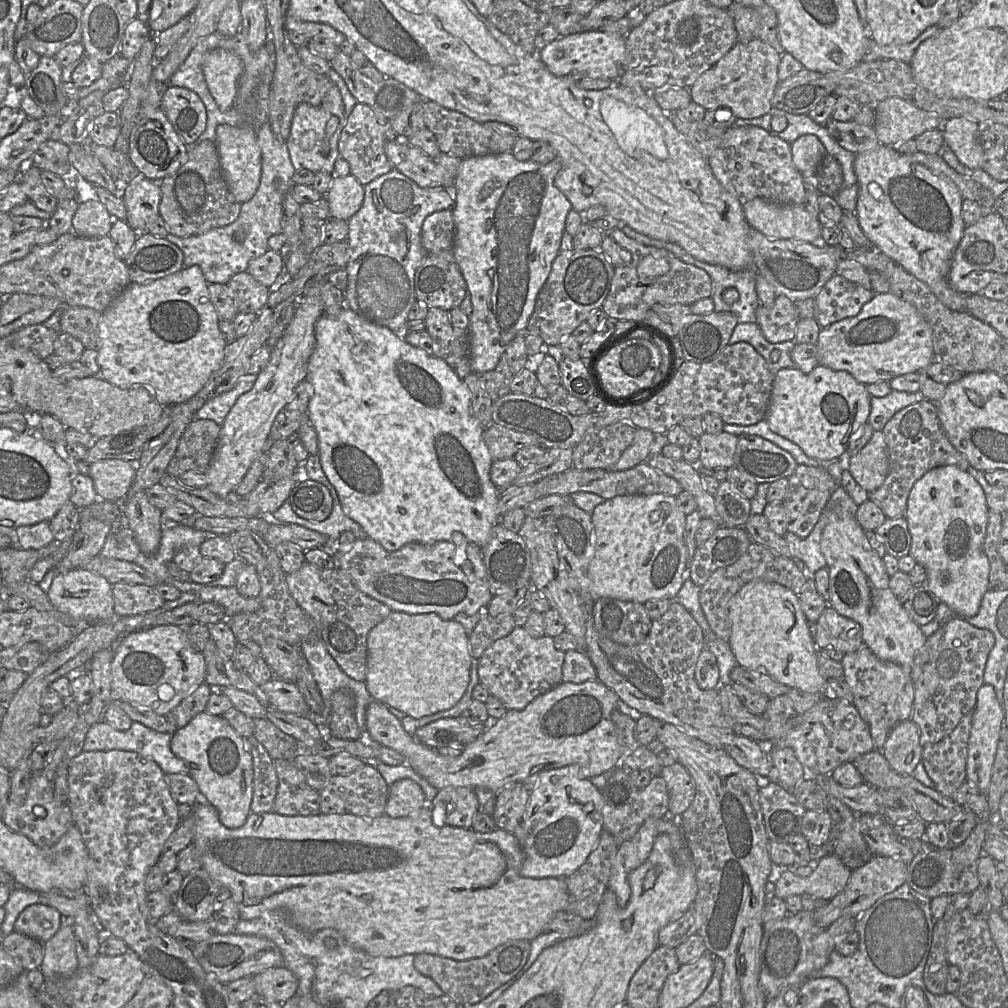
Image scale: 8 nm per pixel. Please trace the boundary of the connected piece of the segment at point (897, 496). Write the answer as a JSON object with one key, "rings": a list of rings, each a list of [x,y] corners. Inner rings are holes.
{"rings":[[[926,399],[896,412],[882,432],[888,449],[889,470],[883,484],[869,493],[869,499],[881,508],[887,518],[905,517],[911,488],[927,471],[948,465],[967,471],[970,466],[965,456],[947,439],[936,404]]]}

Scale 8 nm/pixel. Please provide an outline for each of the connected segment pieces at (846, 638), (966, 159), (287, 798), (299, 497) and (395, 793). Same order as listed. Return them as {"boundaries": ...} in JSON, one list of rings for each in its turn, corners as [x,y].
{"boundaries":[[[[827,606],[815,623],[814,642],[817,648],[833,648],[843,653],[853,652],[864,645],[861,626]]],[[[965,117],[943,120],[945,146],[972,170],[982,169],[984,152],[978,141],[978,123]]],[[[293,760],[273,761],[278,786],[271,812],[284,816],[321,814],[319,791],[308,785]]],[[[310,479],[297,483],[288,501],[298,516],[311,521],[323,521],[332,511],[332,497],[328,488]]],[[[400,779],[388,787],[385,814],[389,817],[405,817],[425,805],[427,805],[427,801],[424,792],[411,779]]]]}

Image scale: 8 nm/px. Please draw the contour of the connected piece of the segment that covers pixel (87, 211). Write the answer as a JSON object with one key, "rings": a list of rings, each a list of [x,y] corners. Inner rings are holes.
{"rings":[[[98,200],[79,204],[73,220],[72,231],[85,238],[101,238],[109,234],[114,221],[106,207]]]}

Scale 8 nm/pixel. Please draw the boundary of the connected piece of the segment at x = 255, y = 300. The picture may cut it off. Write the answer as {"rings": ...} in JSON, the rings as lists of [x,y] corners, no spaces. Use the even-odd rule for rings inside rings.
{"rings":[[[246,271],[234,275],[226,285],[239,313],[259,314],[270,294],[268,287]]]}

